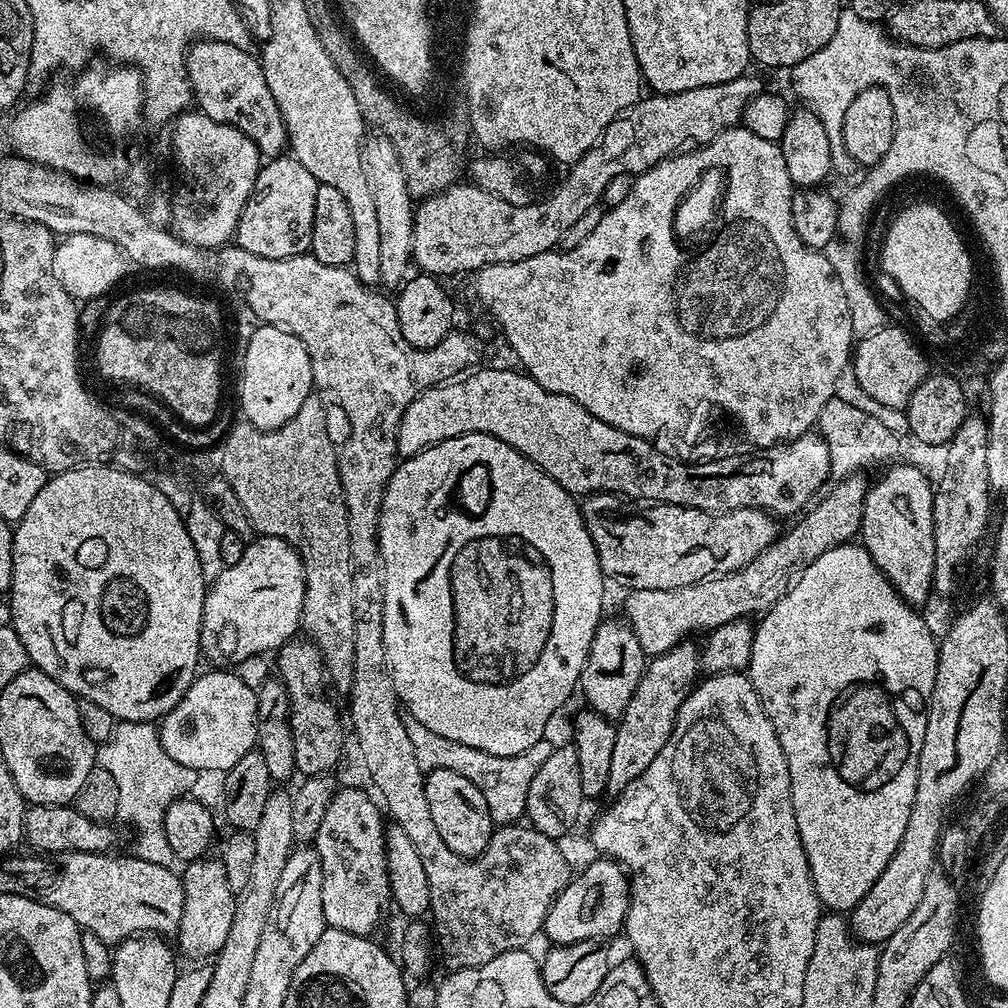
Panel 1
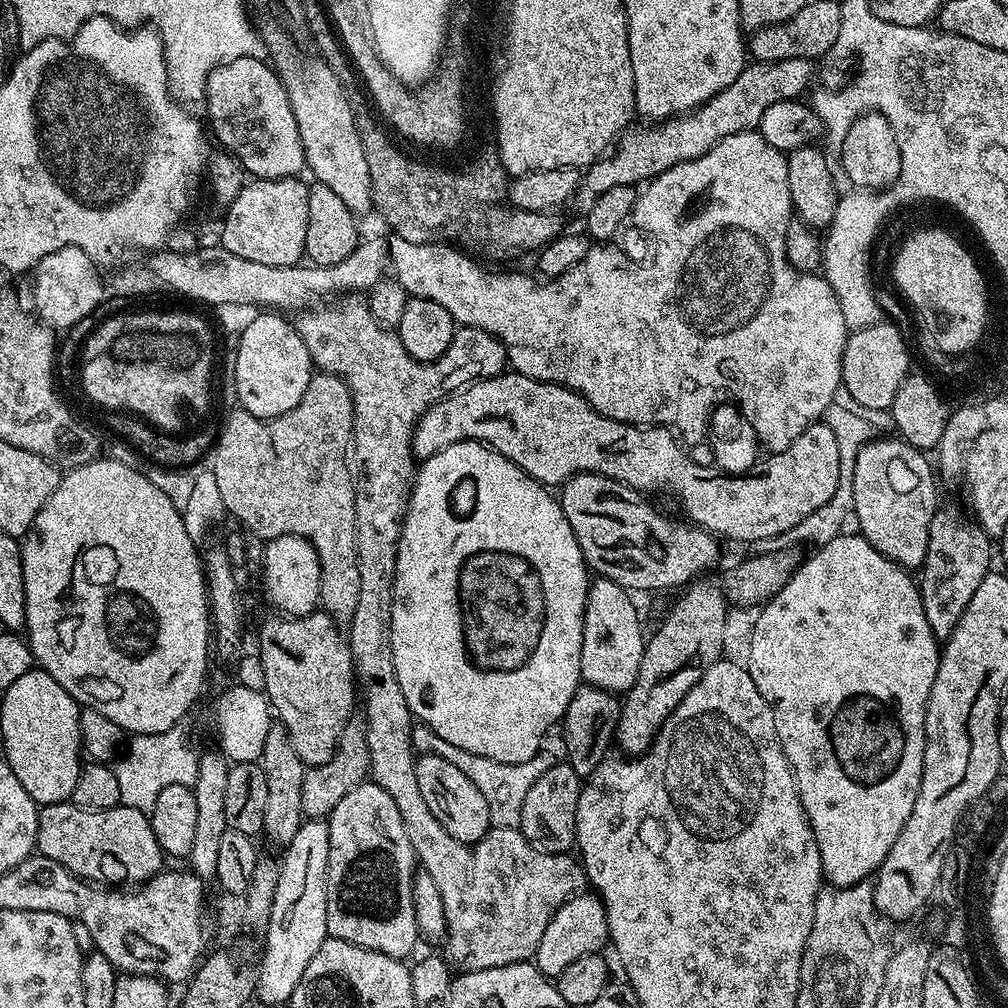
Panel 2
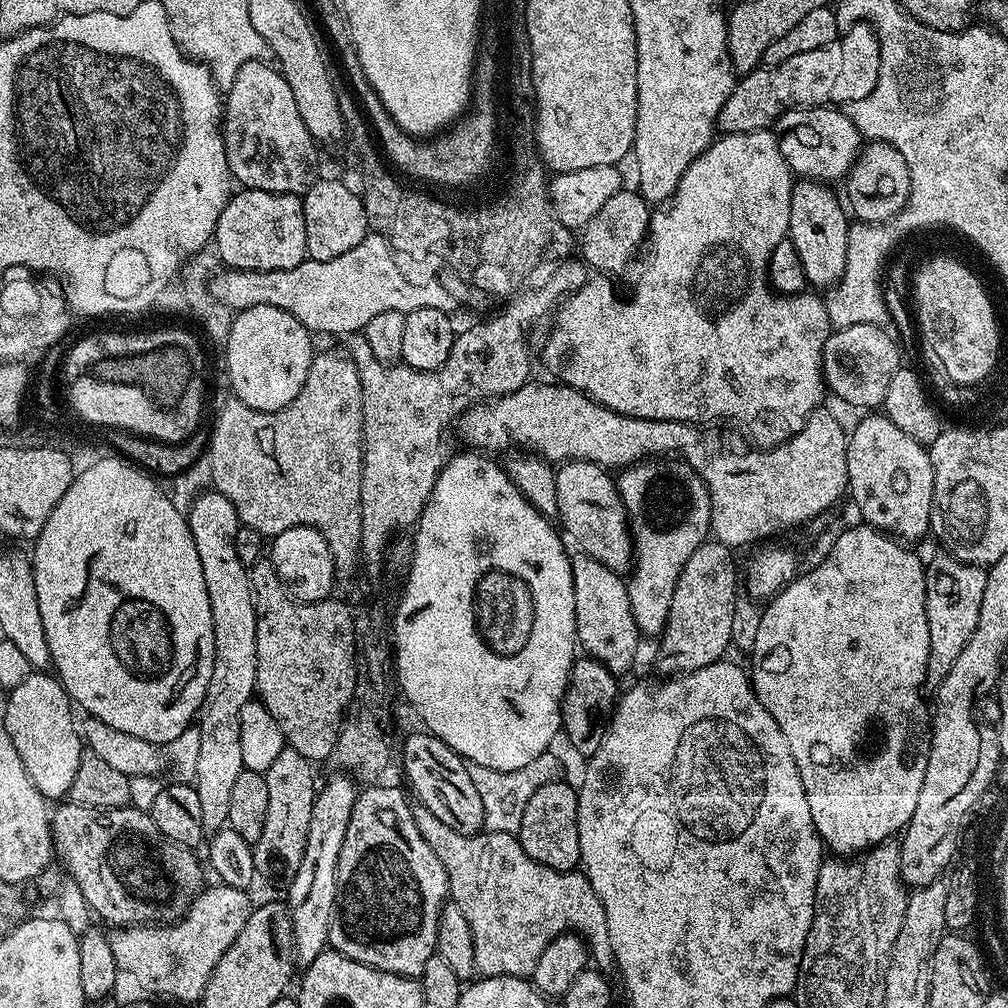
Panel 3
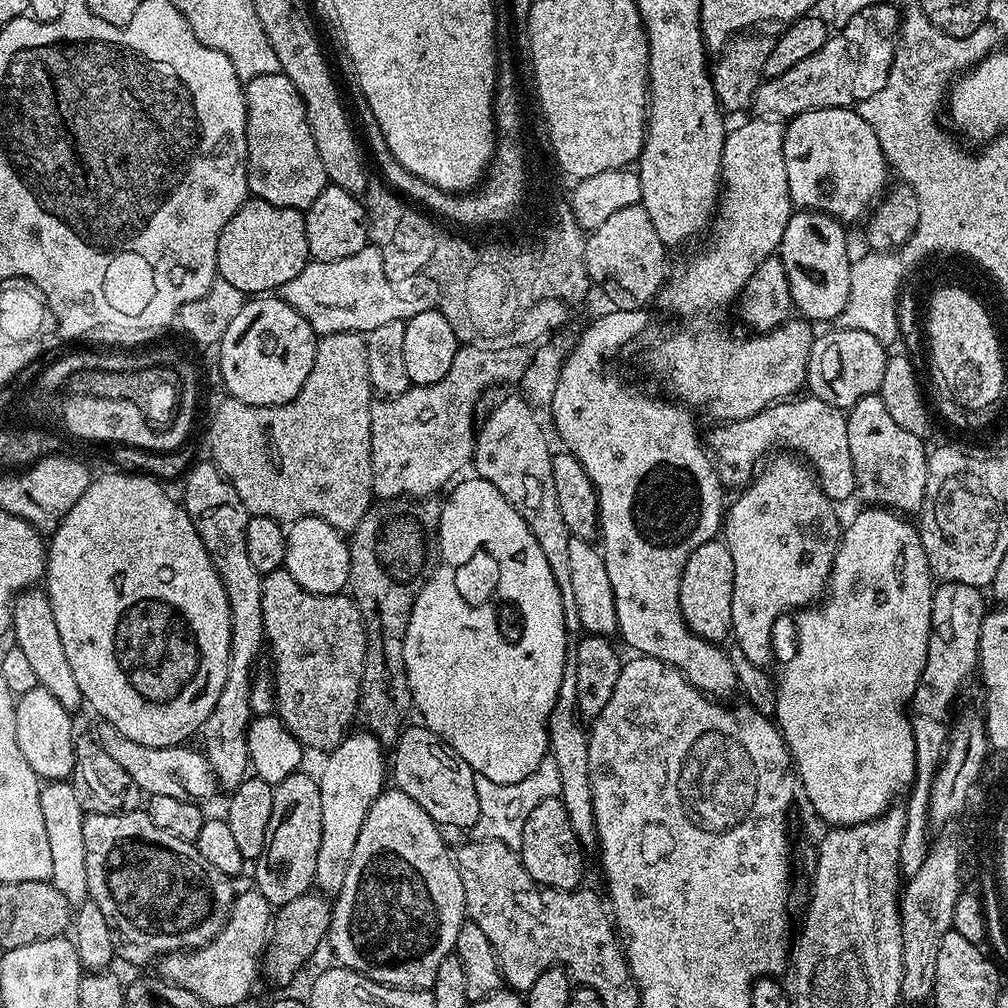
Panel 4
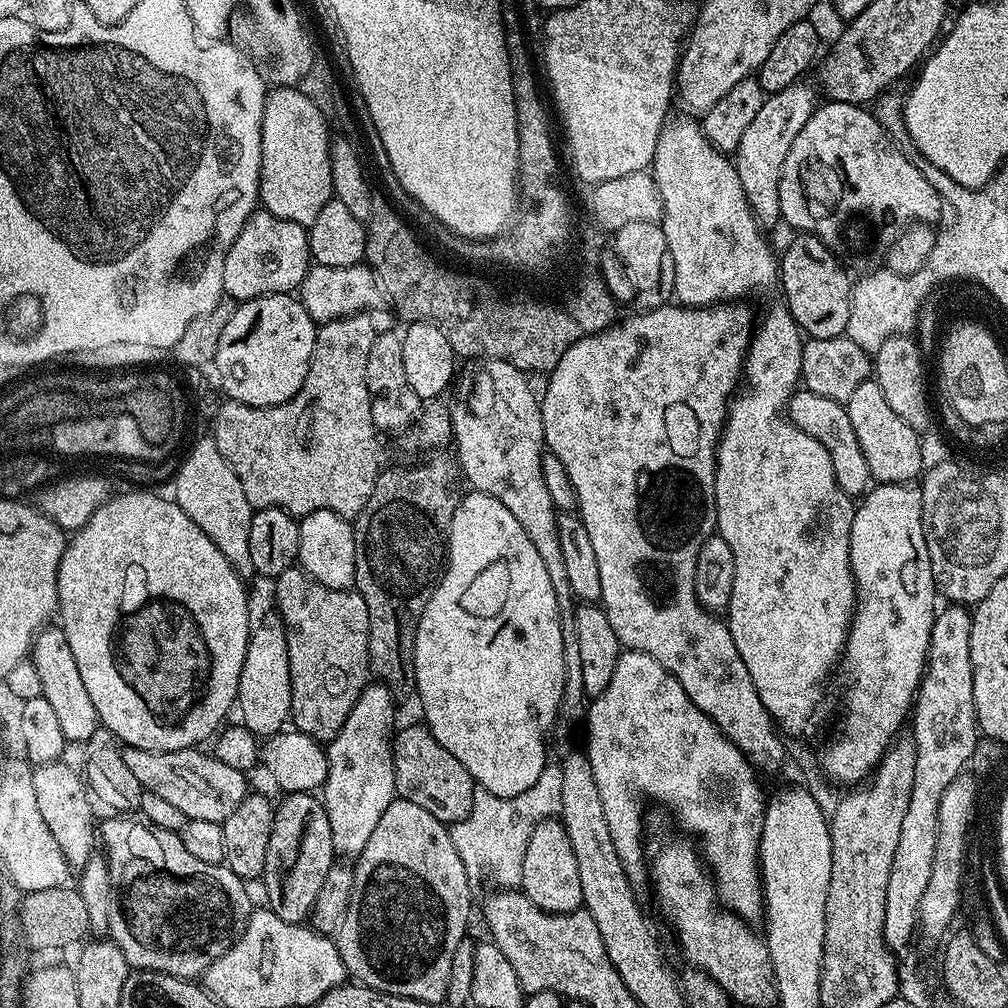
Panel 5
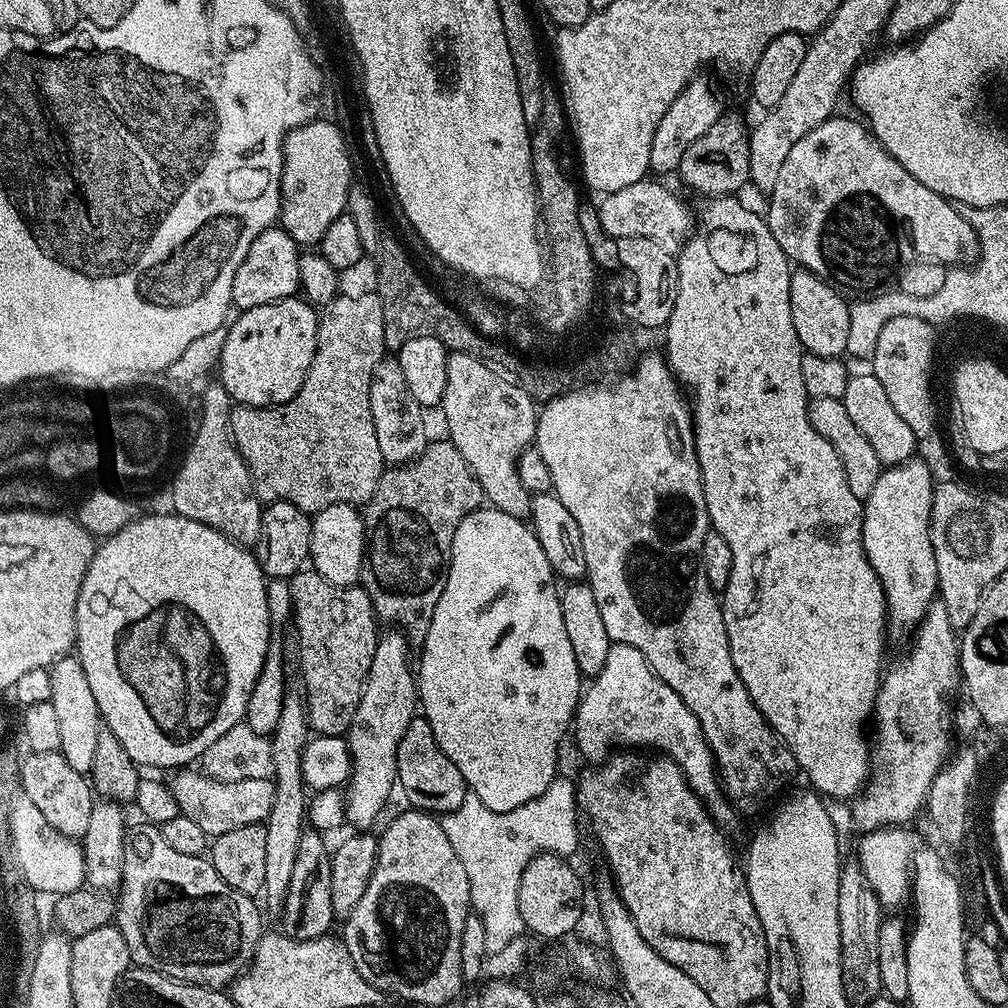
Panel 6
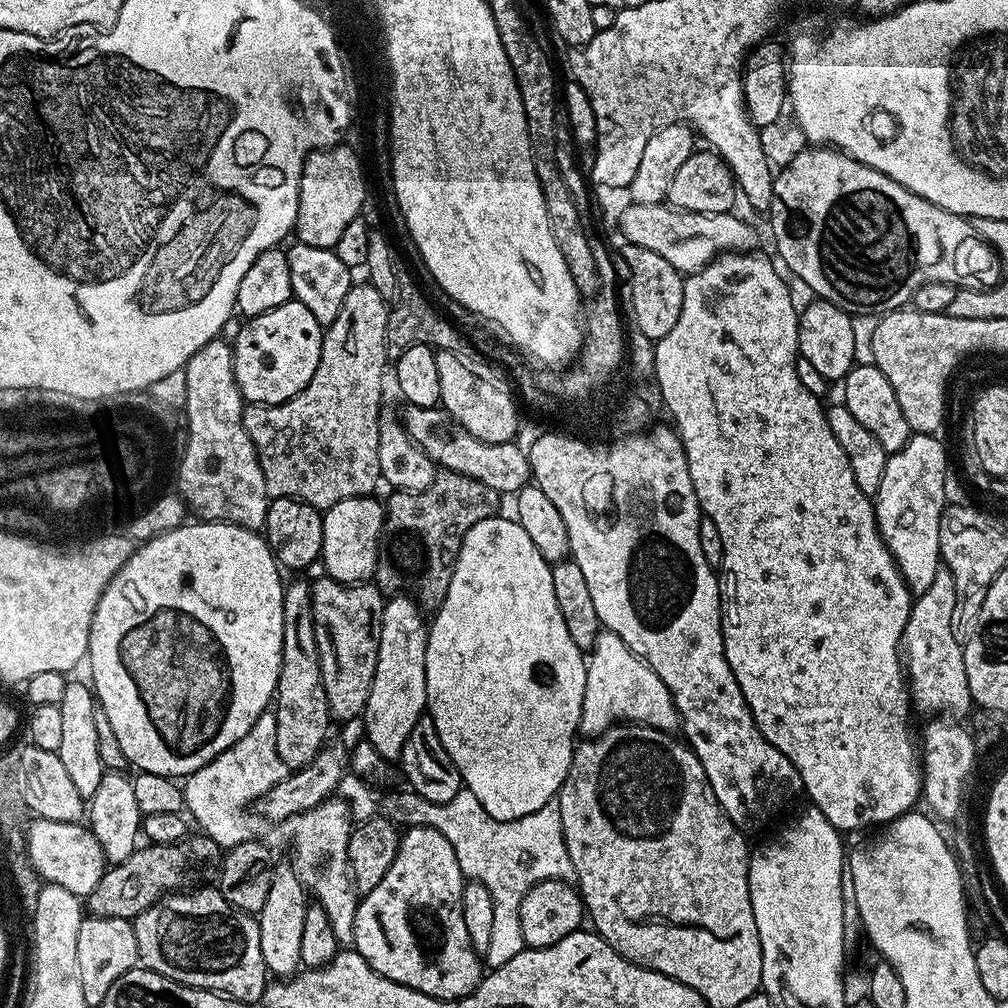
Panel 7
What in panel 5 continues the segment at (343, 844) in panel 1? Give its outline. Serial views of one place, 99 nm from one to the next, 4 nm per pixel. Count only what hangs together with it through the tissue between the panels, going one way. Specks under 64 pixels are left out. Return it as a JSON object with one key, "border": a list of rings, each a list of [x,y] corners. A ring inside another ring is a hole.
{"border":[[[392,800],[386,806],[386,814],[378,818],[378,826],[374,826],[374,834],[370,834],[370,842],[355,857],[352,868],[352,893],[350,906],[346,906],[346,914],[342,918],[338,931],[335,933],[336,949],[344,963],[347,975],[353,981],[359,982],[365,988],[372,988],[376,992],[383,992],[386,996],[401,996],[418,1002],[426,1002],[429,1006],[443,1005],[448,998],[448,983],[450,982],[450,958],[454,958],[454,950],[458,950],[458,942],[466,939],[464,932],[468,928],[468,919],[472,916],[472,888],[466,866],[462,866],[462,858],[458,858],[458,850],[454,850],[452,833],[449,825],[443,824],[430,810],[422,810],[422,806],[414,806],[414,802]]]}

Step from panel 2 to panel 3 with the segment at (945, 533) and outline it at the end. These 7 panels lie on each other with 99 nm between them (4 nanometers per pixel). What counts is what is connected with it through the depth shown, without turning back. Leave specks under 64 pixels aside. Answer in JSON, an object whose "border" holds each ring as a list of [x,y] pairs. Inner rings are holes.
{"border":[[[939,554],[927,561],[926,578],[926,626],[930,626],[930,658],[926,670],[925,685],[935,690],[950,674],[958,654],[966,650],[974,626],[978,626],[978,613],[982,610],[982,594],[986,591],[987,571],[981,565],[967,564],[953,556]]]}

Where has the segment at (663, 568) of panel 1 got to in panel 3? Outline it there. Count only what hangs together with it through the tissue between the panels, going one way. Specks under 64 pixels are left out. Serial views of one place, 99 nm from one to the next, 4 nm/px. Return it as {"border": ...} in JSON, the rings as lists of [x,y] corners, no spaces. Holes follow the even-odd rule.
{"border":[[[566,460],[555,469],[556,489],[558,490],[558,520],[564,523],[563,531],[576,539],[576,548],[585,552],[590,558],[598,558],[602,566],[610,566],[610,570],[624,574],[629,571],[634,560],[634,541],[630,531],[630,521],[624,511],[624,503],[620,501],[620,490],[615,479],[612,480],[607,471],[599,464],[591,464],[588,460]]]}

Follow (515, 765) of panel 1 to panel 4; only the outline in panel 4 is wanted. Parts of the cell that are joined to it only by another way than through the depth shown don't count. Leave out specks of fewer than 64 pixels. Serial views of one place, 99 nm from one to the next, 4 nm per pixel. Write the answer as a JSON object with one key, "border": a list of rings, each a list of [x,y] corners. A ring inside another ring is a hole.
{"border":[[[551,754],[544,756],[534,770],[522,782],[510,782],[499,784],[490,782],[490,778],[478,776],[474,778],[474,790],[478,790],[478,822],[470,832],[478,840],[497,840],[506,846],[519,849],[522,838],[522,826],[526,826],[526,818],[530,818],[530,810],[538,806],[546,798],[559,796],[562,790],[562,777],[558,770],[558,762],[554,762]]]}

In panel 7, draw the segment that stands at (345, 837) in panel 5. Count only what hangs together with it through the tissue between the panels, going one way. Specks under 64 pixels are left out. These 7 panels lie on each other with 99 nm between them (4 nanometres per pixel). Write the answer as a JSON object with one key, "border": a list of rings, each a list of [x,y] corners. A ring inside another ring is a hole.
{"border":[[[396,594],[385,603],[382,610],[382,638],[378,642],[378,666],[374,670],[374,682],[370,686],[370,698],[366,698],[366,706],[362,713],[362,721],[364,720],[364,732],[366,740],[373,744],[374,750],[378,752],[386,761],[399,761],[402,750],[406,746],[406,738],[410,734],[410,730],[414,730],[414,726],[418,722],[420,716],[425,715],[428,703],[426,702],[426,646],[428,645],[429,621],[426,619],[425,613],[419,604],[408,594]]]}

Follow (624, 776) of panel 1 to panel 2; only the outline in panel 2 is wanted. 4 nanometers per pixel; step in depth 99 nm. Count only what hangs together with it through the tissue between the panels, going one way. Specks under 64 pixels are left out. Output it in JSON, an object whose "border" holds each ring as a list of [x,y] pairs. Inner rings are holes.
{"border":[[[708,578],[693,579],[679,593],[681,596],[673,602],[660,629],[647,637],[642,666],[638,666],[638,678],[634,686],[623,693],[620,717],[616,723],[614,744],[625,757],[642,756],[651,748],[666,718],[670,718],[682,698],[690,694],[702,674],[706,674],[706,670],[710,670],[710,666],[717,664],[725,655],[730,601],[717,581],[715,584],[704,579]]]}

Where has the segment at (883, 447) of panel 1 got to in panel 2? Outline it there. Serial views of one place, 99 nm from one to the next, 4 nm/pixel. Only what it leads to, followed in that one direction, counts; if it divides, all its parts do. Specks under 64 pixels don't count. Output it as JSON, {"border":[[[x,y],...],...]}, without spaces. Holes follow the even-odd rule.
{"border":[[[840,402],[833,404],[824,411],[823,423],[830,426],[830,430],[837,439],[839,474],[838,487],[834,490],[834,496],[826,505],[820,506],[817,511],[807,516],[799,524],[797,531],[803,533],[805,538],[819,546],[830,541],[843,531],[843,524],[855,513],[854,506],[854,465],[857,461],[857,454],[874,438],[874,429],[861,415],[858,415],[851,407],[844,407]]]}

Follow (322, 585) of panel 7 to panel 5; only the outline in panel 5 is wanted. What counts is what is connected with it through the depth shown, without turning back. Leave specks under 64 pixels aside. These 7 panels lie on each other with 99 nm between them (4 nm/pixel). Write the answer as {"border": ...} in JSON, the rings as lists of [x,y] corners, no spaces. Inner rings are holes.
{"border":[[[299,566],[275,577],[274,584],[274,606],[285,624],[289,642],[291,723],[297,732],[304,732],[319,742],[331,742],[338,730],[342,730],[370,676],[370,618],[366,602],[362,602],[355,590],[322,586],[322,582],[307,576]]]}

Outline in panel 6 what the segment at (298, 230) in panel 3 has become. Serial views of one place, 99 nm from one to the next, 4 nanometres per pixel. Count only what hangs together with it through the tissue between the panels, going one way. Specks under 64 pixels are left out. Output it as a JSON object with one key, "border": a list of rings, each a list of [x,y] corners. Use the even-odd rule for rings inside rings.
{"border":[[[279,226],[267,228],[246,250],[246,258],[242,258],[242,266],[238,266],[238,274],[234,274],[234,290],[232,302],[243,310],[254,306],[266,306],[275,300],[286,300],[300,292],[300,275],[298,266],[302,252],[290,238],[290,234]]]}

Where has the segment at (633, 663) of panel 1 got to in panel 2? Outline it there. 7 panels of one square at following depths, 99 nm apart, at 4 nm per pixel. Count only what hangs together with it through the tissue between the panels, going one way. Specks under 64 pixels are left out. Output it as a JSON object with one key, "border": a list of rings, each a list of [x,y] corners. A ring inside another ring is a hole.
{"border":[[[596,578],[588,585],[584,629],[582,630],[582,658],[580,679],[585,685],[601,688],[613,694],[628,692],[638,678],[646,631],[640,625],[640,612],[631,600],[629,589],[613,580]]]}

